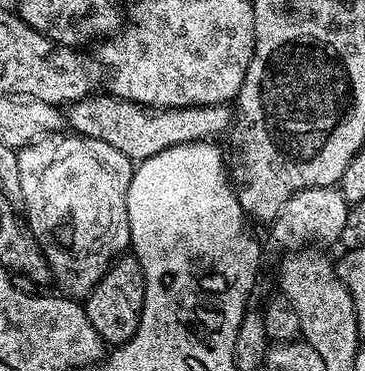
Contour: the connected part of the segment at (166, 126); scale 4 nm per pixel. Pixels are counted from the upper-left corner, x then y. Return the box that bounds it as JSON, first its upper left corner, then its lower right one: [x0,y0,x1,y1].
[66,94,234,162]

